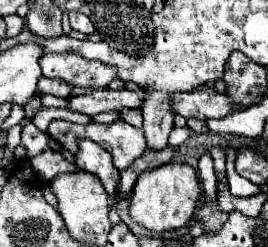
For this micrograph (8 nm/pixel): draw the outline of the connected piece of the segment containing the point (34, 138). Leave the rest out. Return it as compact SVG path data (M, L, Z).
M31 121L23 125L21 131L21 145L27 149L27 161L39 153L43 153L47 149L47 141L49 137L45 133L41 133Z

